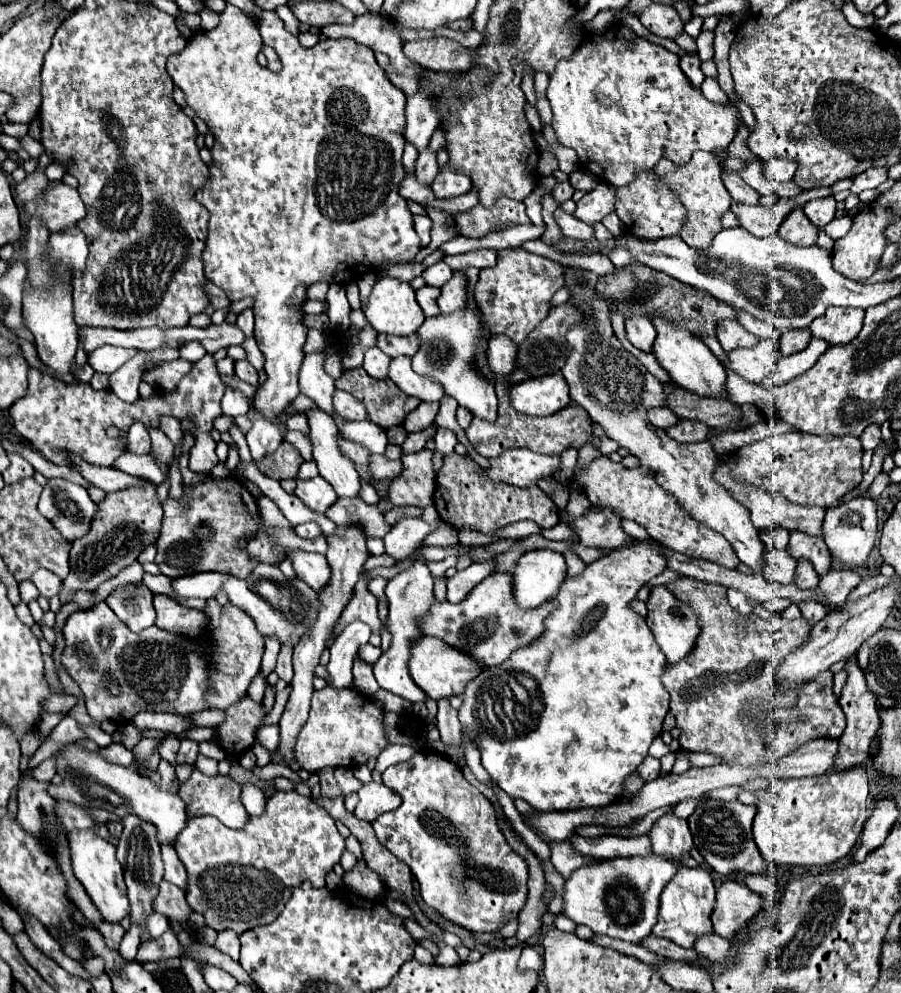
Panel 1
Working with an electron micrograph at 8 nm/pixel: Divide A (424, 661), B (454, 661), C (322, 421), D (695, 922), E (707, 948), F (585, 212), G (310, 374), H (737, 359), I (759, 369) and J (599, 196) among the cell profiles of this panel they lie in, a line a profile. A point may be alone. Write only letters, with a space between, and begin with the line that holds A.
A B
C
D
E
F J
G
H I

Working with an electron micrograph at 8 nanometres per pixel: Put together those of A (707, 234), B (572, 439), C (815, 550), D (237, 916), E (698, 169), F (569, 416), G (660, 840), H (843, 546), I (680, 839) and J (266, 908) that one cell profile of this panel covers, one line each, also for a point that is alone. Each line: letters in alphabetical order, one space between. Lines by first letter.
A E
B F
C
D J
G I
H

